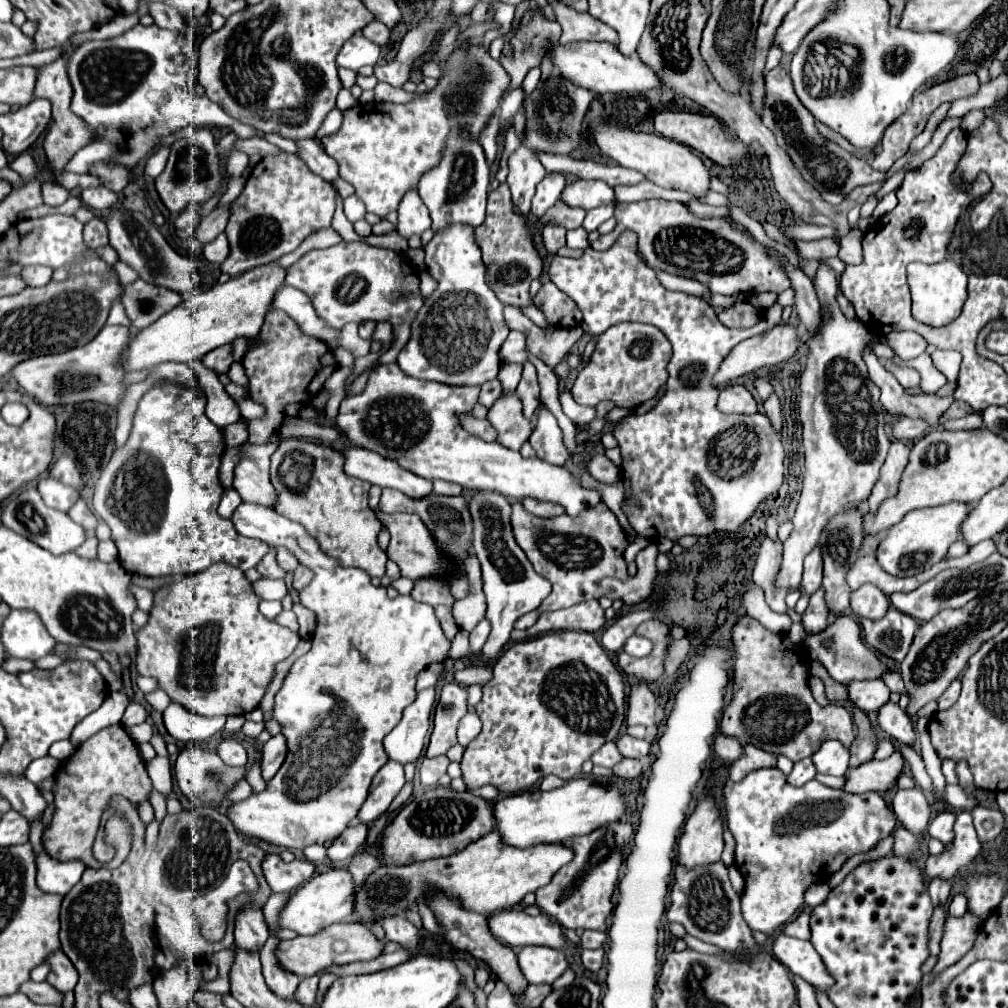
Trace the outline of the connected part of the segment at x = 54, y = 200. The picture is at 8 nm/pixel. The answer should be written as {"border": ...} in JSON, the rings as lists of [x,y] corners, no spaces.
{"border":[[[46,180],[46,182],[42,182],[42,198],[44,198],[44,204],[48,204],[48,206],[60,206],[62,202],[66,202],[68,190]]]}

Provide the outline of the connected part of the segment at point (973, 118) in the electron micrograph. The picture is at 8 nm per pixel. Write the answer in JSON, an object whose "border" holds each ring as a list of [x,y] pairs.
{"border":[[[970,110],[968,114],[964,114],[964,116],[962,116],[960,128],[962,128],[964,132],[970,132],[970,130],[978,128],[982,120],[984,120],[984,110]]]}

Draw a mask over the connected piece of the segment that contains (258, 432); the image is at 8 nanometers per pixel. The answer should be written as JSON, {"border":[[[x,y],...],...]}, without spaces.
{"border":[[[280,310],[266,314],[260,338],[262,344],[250,350],[242,360],[242,366],[250,380],[250,398],[266,406],[264,418],[248,422],[248,432],[250,432],[248,442],[252,444],[264,444],[274,432],[278,432],[278,426],[284,418],[284,406],[288,402],[298,402],[298,404],[310,402],[324,388],[326,378],[336,368],[334,356],[328,350],[328,346],[318,338],[306,336],[300,330],[300,326],[296,326],[296,322]]]}

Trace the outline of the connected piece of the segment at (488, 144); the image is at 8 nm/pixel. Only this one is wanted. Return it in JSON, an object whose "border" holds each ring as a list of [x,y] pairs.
{"border":[[[492,114],[492,122],[488,122],[484,134],[480,134],[480,144],[486,152],[486,158],[488,162],[494,162],[496,160],[496,136],[498,136],[498,128],[500,128],[500,116],[498,114]]]}

